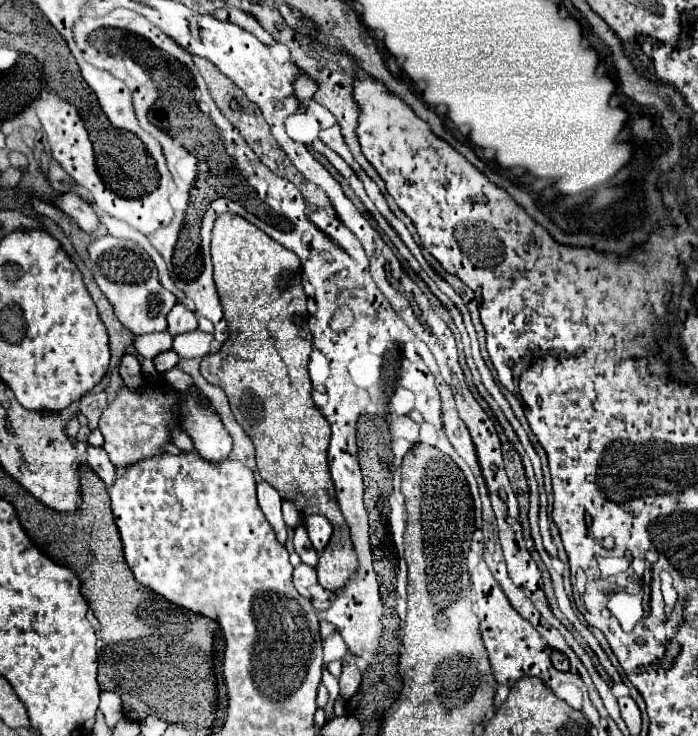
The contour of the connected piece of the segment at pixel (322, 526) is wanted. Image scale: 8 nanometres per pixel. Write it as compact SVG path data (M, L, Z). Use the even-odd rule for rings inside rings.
M305 516L303 518L303 526L309 534L309 540L313 544L313 548L317 552L321 552L325 548L325 544L329 542L331 538L331 524L327 518L323 516Z

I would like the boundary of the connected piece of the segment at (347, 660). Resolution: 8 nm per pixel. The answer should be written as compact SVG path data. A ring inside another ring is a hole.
M347 654L343 658L343 674L339 678L339 684L341 684L341 698L351 698L361 684L361 672L355 666L353 654Z

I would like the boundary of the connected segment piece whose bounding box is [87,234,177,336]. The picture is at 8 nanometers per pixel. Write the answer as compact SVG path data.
M111 234L95 238L89 248L89 258L93 264L93 278L99 290L111 302L115 316L133 334L151 334L167 330L167 314L177 304L175 294L165 290L157 278L157 268L151 256L131 240L121 240Z

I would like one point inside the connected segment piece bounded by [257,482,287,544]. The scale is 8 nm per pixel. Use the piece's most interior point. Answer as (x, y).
(269, 500)

